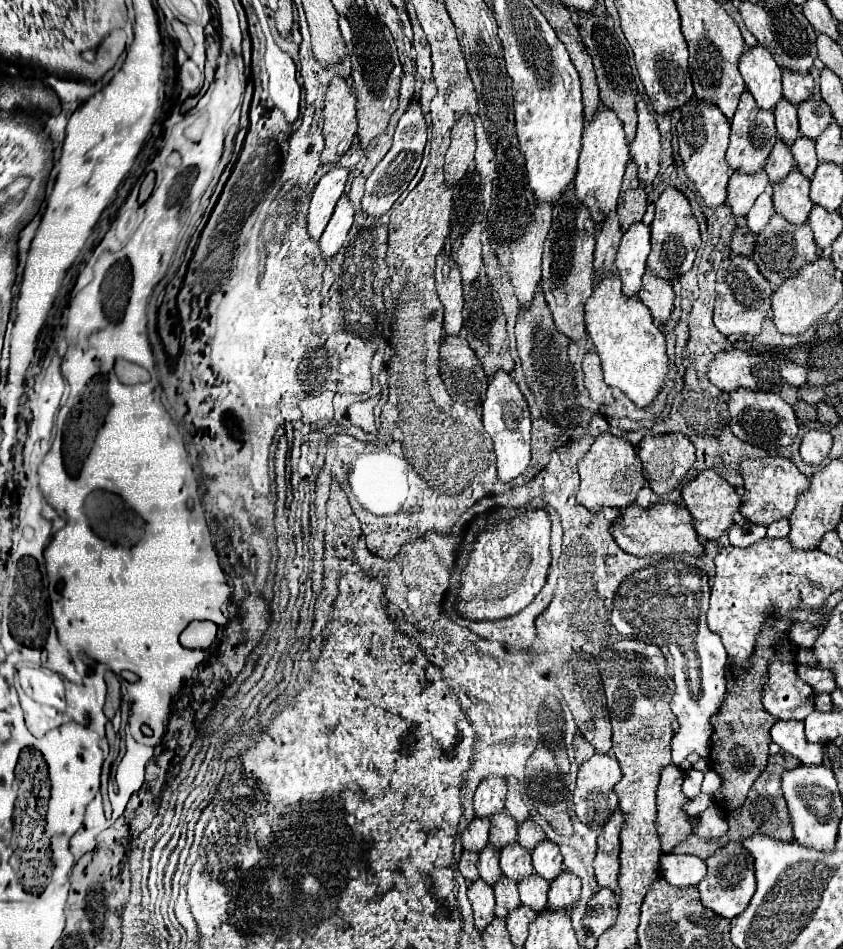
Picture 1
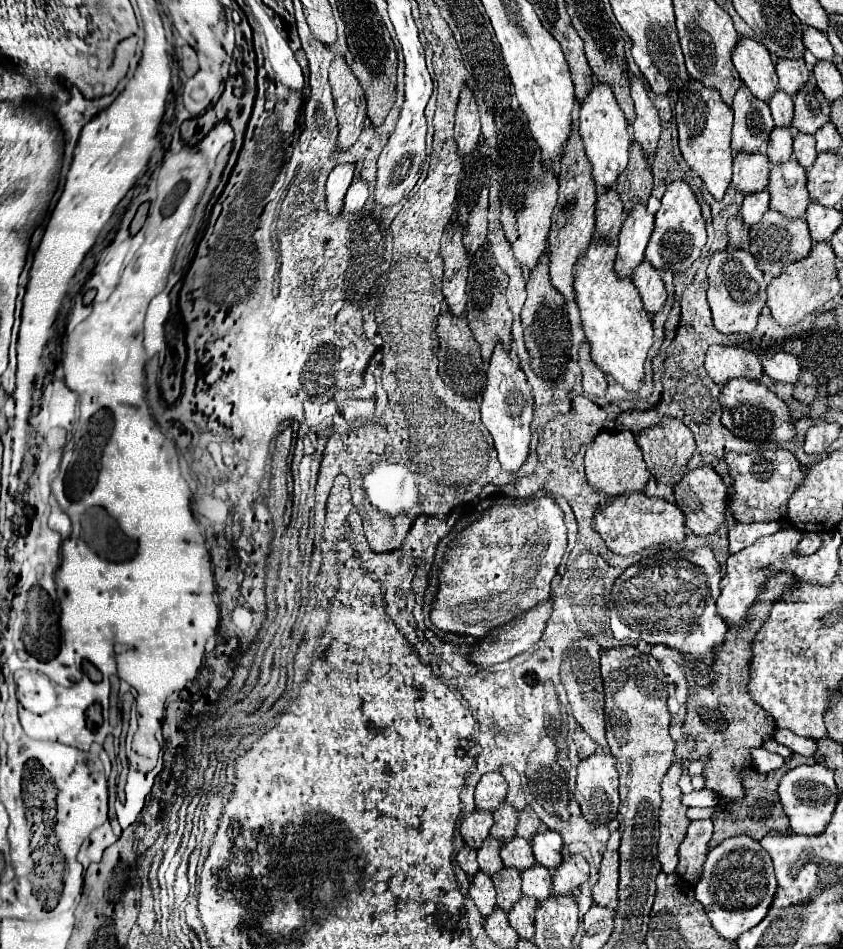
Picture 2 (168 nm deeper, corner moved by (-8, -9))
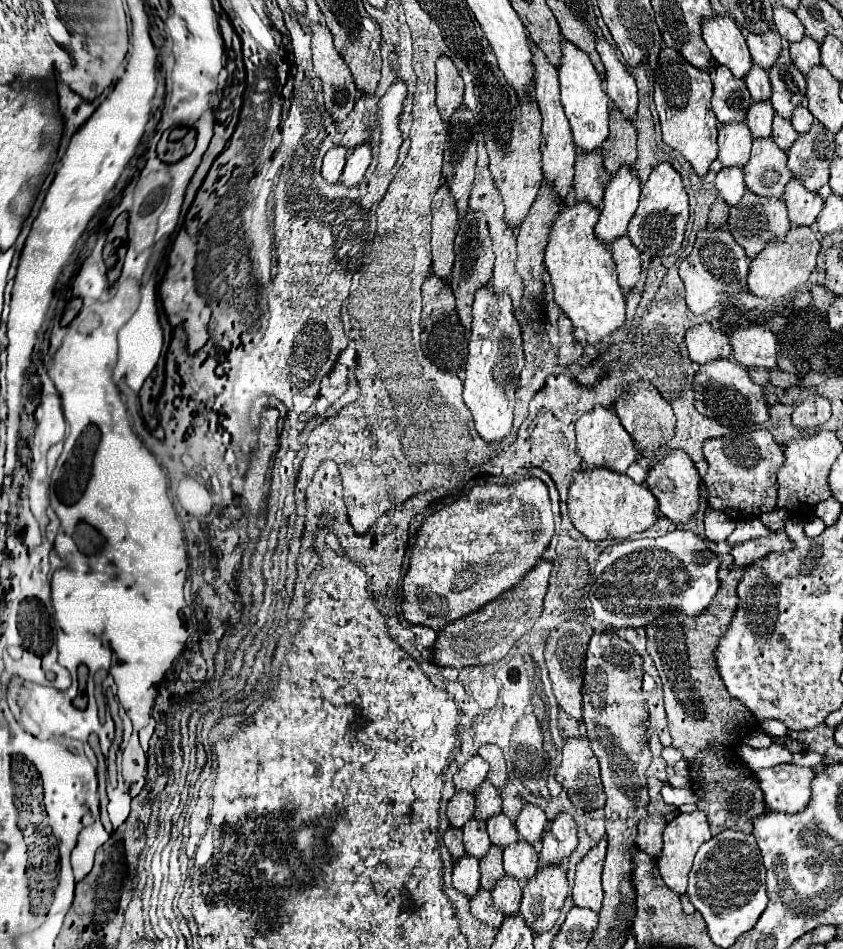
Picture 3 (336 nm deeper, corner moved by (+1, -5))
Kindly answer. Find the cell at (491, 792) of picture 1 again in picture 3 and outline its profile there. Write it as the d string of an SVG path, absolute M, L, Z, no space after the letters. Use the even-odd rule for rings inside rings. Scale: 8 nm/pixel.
M472 757L456 775L454 775L454 785L456 789L468 791L468 793L476 793L478 787L486 781L488 775L488 763L482 757Z

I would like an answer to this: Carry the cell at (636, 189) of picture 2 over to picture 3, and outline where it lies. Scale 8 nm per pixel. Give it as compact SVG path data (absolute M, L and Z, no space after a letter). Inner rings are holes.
M612 107L610 117L610 137L602 147L604 167L614 177L620 167L632 167L638 153L636 153L636 129L632 121L626 121L618 109Z

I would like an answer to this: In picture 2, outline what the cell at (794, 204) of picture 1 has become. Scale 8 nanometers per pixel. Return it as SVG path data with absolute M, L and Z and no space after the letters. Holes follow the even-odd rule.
M795 159L771 163L771 179L767 189L771 195L771 209L783 213L785 217L803 217L807 205L811 203L805 169Z

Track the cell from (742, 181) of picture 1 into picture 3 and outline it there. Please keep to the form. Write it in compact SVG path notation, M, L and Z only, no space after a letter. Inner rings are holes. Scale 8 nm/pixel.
M744 123L720 125L718 161L722 163L722 167L744 167L750 161L752 141L754 139L750 137L750 129Z

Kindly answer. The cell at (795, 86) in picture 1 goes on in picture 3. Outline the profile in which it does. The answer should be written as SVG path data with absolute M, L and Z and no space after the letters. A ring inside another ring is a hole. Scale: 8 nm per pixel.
M770 31L770 33L764 33L764 35L750 33L746 37L746 41L748 41L748 49L750 49L754 63L760 65L762 69L770 71L776 65L778 55L782 51L782 41L780 41L778 33L776 31Z

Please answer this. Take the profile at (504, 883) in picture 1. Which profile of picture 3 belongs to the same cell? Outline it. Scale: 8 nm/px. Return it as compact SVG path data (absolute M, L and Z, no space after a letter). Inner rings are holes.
M490 847L490 853L484 859L480 859L480 873L482 873L480 885L486 891L492 891L496 887L496 881L506 875L502 869L502 849Z

